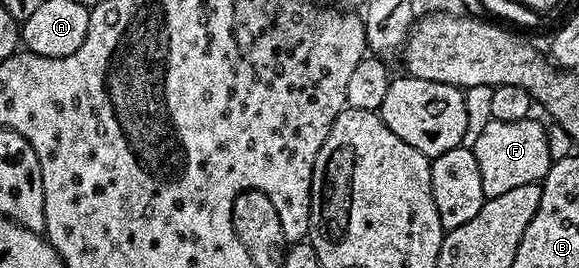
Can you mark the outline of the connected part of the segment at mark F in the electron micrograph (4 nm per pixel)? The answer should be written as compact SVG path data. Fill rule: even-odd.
M531 116L522 118L518 122L488 119L488 123L480 130L475 142L473 141L471 147L474 155L477 156L478 168L481 170L482 192L486 199L501 196L502 193L509 192L518 185L540 183L548 174L553 161L553 153L551 154L549 140L542 124L533 119L534 117Z

